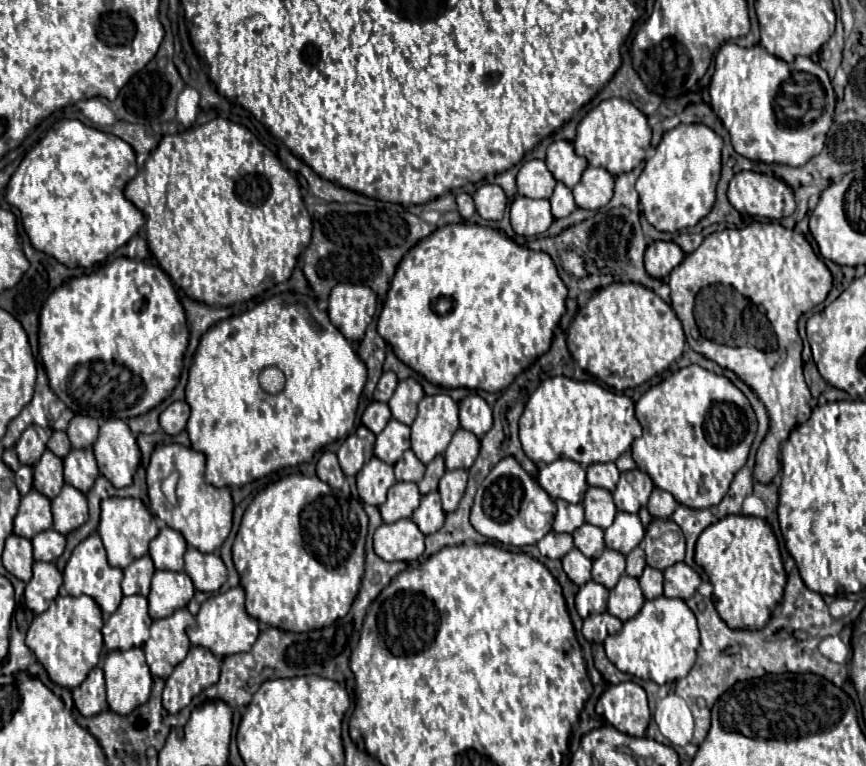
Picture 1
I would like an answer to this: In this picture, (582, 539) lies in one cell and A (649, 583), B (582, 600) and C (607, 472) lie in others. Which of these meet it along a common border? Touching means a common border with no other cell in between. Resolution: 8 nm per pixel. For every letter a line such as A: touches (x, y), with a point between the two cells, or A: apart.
A: apart
B: apart
C: apart

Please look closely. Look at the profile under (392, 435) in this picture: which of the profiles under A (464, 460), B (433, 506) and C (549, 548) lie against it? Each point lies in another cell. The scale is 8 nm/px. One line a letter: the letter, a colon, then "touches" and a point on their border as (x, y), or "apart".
A: apart
B: apart
C: apart

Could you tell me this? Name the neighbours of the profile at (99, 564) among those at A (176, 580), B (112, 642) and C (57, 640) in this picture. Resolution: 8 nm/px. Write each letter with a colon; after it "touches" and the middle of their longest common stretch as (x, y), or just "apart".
A: apart
B: touches (116, 608)
C: touches (90, 597)

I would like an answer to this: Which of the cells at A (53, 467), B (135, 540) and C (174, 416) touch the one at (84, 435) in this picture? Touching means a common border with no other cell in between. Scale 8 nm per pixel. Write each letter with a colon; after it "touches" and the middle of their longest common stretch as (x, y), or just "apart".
A: apart
B: apart
C: apart

